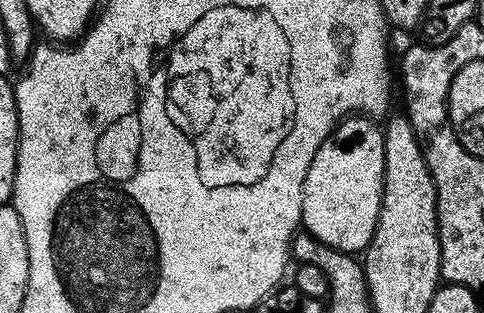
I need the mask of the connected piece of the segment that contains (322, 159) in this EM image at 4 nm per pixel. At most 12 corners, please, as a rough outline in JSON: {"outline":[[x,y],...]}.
{"outline":[[350,115],[315,151],[301,225],[360,254],[379,219],[383,129]]}

